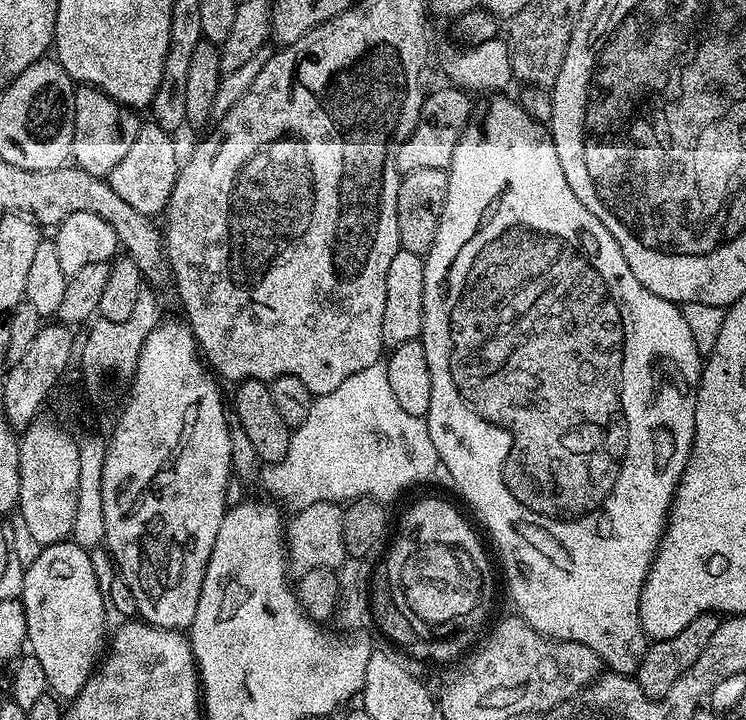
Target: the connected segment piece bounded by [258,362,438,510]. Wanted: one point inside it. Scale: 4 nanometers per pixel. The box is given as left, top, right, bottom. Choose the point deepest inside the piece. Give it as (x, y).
(356, 441)

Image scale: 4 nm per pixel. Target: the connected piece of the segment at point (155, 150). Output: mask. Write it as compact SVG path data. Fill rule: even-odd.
M154 122L141 123L134 143L130 150L126 150L126 158L114 166L114 170L107 176L108 184L115 192L138 210L138 214L146 214L153 218L159 217L168 207L168 199L174 190L178 159L176 160L176 144L171 135L158 127Z

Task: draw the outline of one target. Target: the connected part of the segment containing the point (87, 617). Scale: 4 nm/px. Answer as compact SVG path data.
M61 542L59 544L49 544L41 547L40 552L36 556L36 561L28 568L28 573L24 576L24 596L22 595L22 603L26 610L26 630L28 631L27 647L30 649L31 655L38 658L38 662L42 662L42 671L46 673L46 682L48 683L48 692L57 698L71 698L77 696L82 690L82 686L86 686L86 682L92 677L94 669L98 664L98 657L101 655L100 647L105 647L106 632L104 636L104 608L106 612L106 596L102 591L102 580L96 577L96 568L92 565L92 560L85 549L80 548L75 542Z

